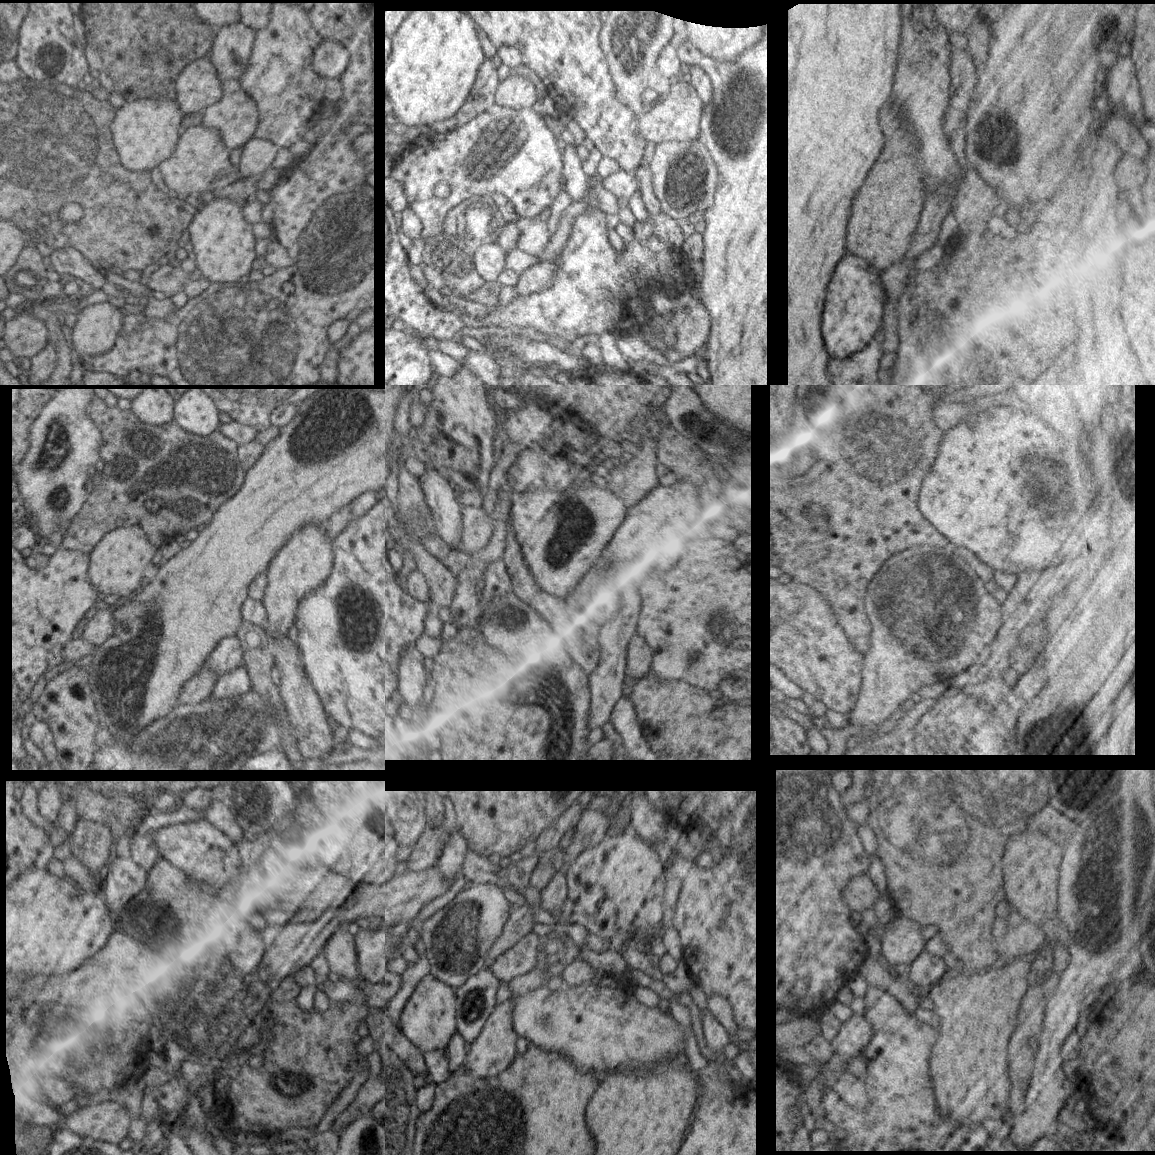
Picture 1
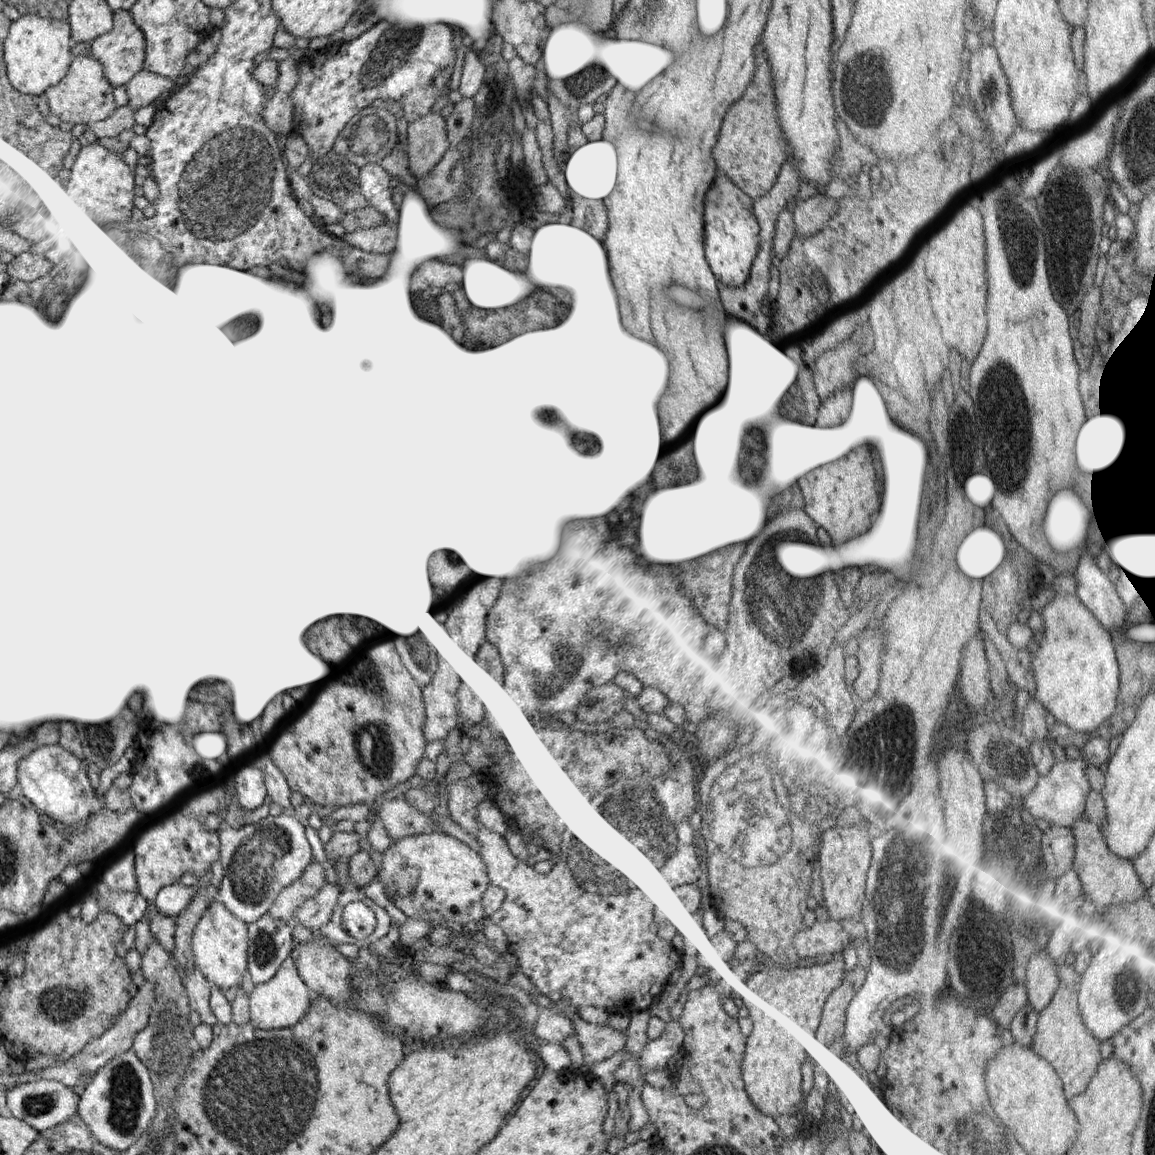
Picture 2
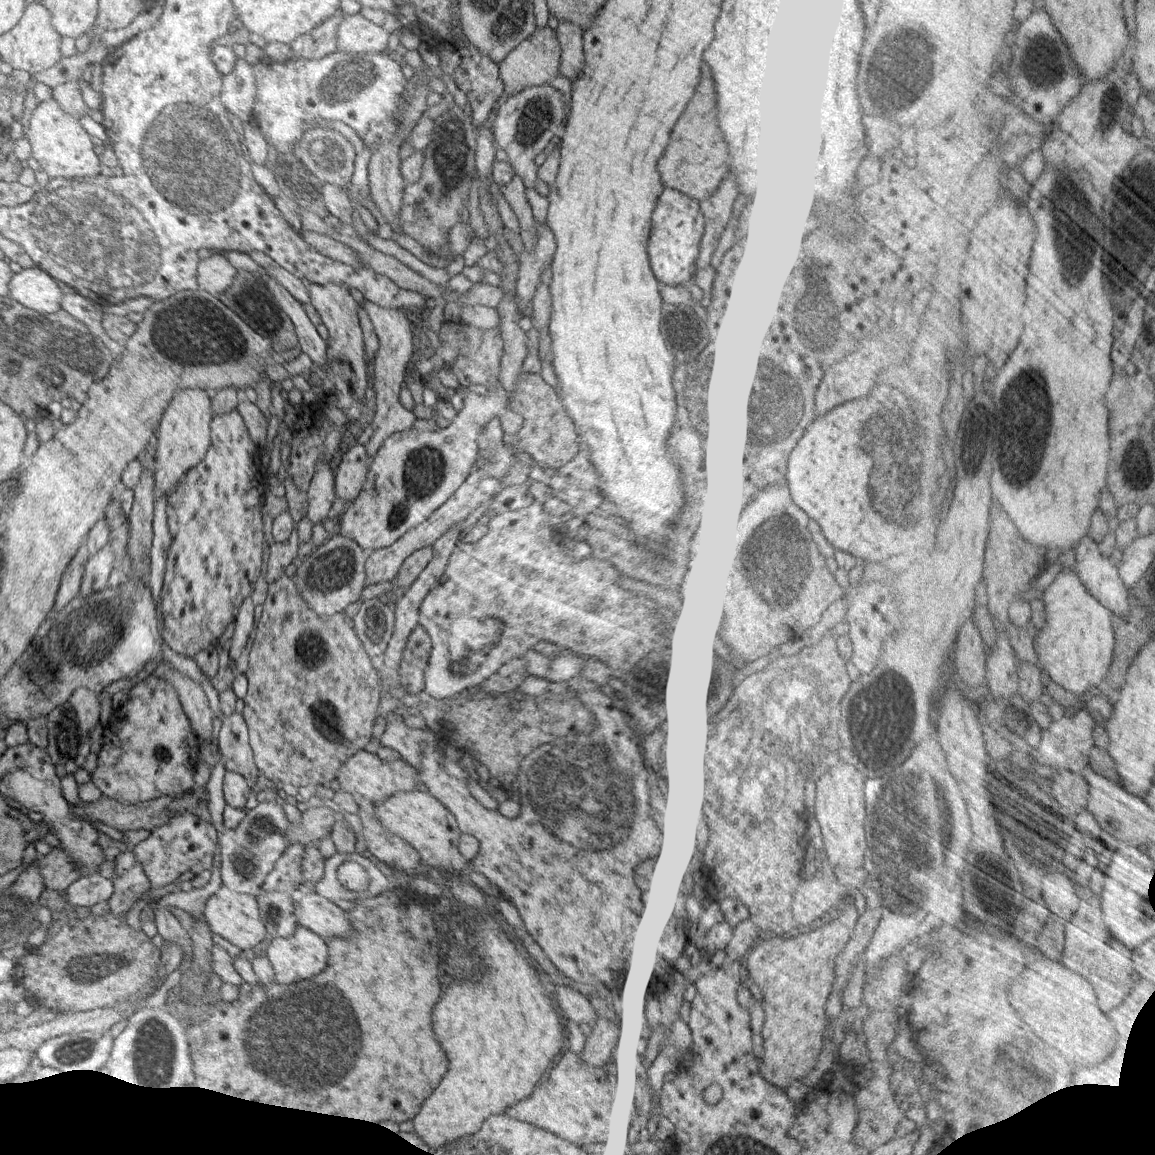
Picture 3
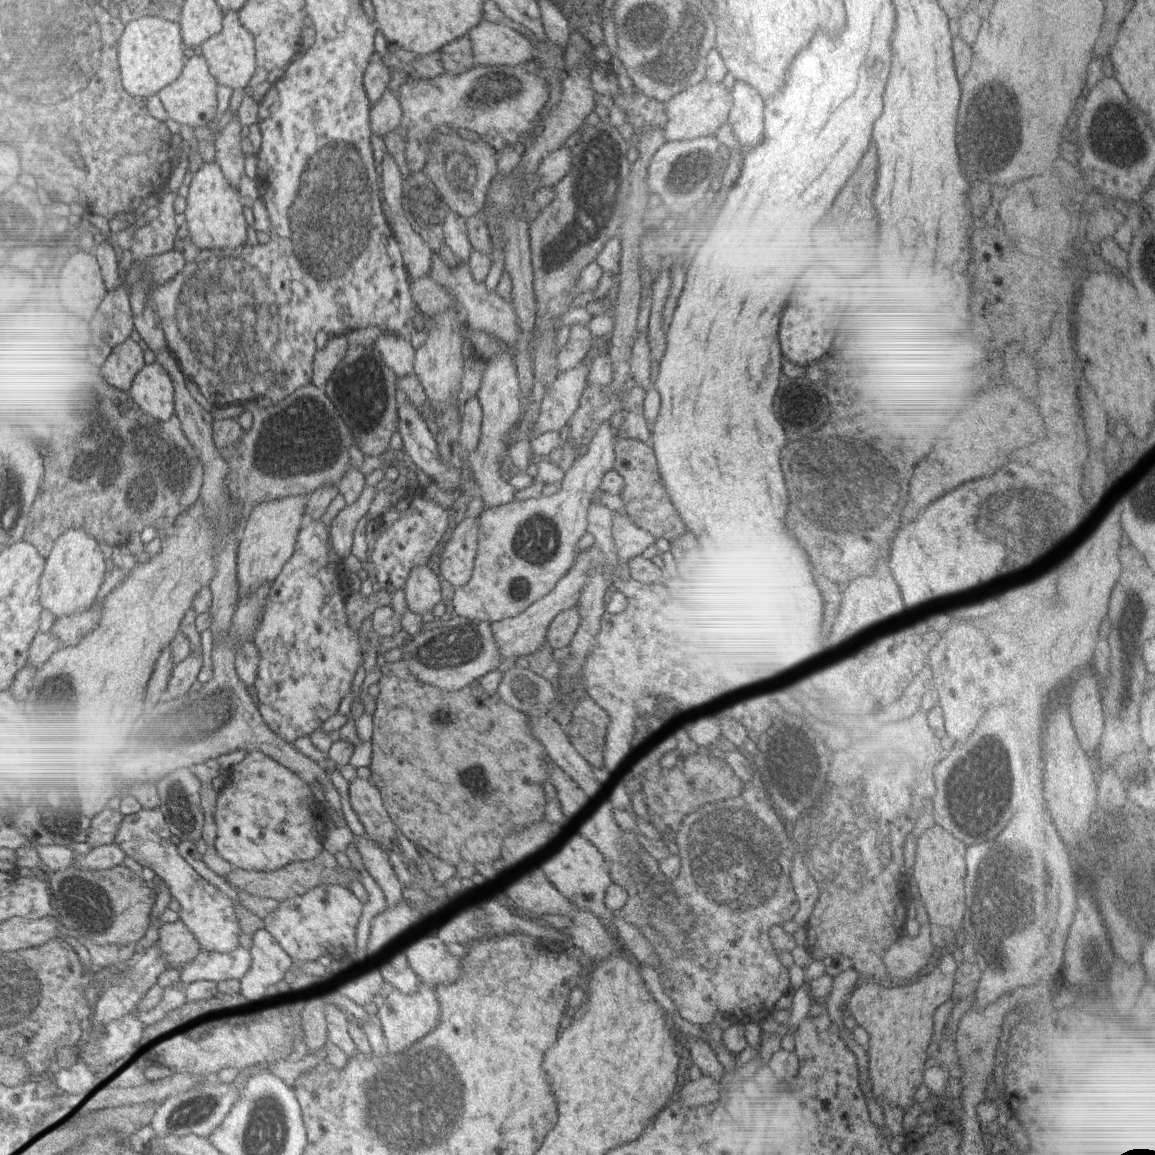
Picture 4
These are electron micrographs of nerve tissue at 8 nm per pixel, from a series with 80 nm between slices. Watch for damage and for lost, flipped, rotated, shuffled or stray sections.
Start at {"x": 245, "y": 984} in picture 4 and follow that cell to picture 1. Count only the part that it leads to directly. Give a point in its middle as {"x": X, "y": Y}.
{"x": 340, "y": 953}

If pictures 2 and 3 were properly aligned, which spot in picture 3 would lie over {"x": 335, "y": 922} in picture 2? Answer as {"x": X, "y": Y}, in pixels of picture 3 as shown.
{"x": 334, "y": 881}

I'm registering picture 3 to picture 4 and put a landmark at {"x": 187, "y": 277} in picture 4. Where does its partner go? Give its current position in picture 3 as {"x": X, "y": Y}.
{"x": 40, "y": 203}

